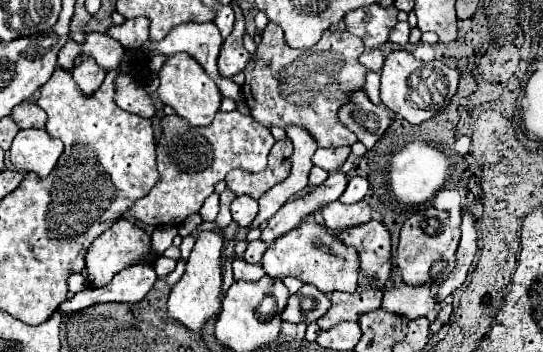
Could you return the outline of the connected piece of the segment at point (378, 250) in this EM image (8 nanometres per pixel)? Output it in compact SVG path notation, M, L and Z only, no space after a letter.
M371 219L363 225L357 227L349 227L349 229L337 229L335 237L339 237L339 241L343 241L349 247L355 247L357 253L361 253L361 285L355 293L341 293L341 291L333 291L331 293L331 309L317 321L317 325L327 331L343 321L359 321L359 317L367 311L375 311L381 307L381 299L383 299L383 287L389 279L391 273L391 239L389 239L389 229L385 227L383 221Z

